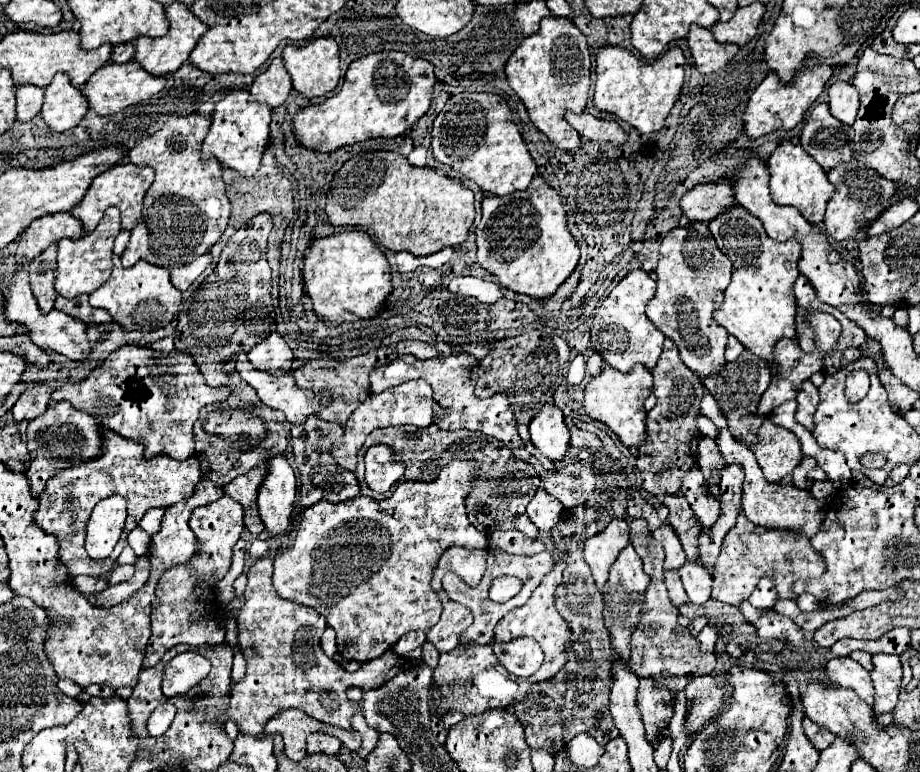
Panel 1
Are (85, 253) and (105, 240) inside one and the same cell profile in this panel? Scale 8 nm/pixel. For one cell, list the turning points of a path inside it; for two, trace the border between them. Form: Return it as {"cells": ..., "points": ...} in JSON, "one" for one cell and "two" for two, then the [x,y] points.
{"cells":"one","points":[[100,253]]}

